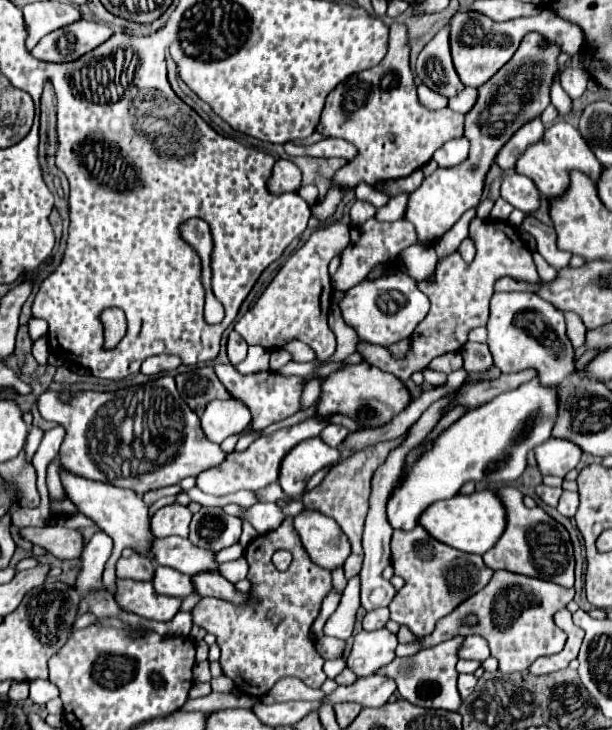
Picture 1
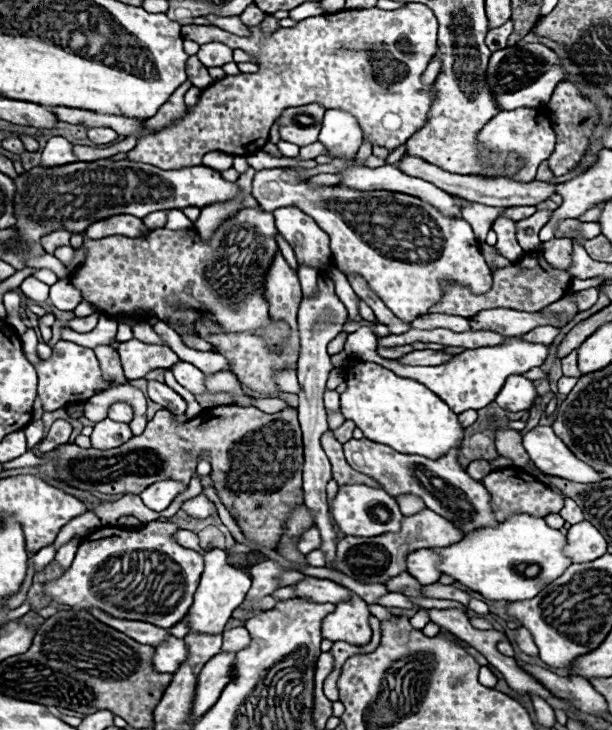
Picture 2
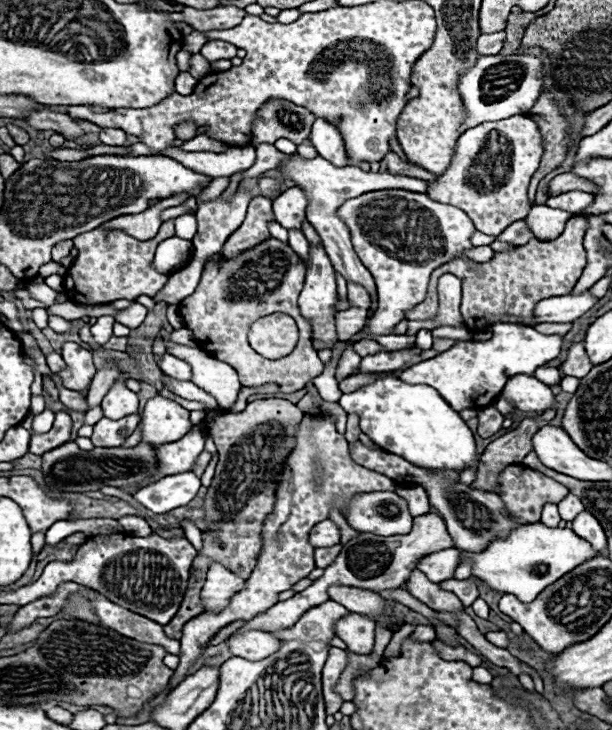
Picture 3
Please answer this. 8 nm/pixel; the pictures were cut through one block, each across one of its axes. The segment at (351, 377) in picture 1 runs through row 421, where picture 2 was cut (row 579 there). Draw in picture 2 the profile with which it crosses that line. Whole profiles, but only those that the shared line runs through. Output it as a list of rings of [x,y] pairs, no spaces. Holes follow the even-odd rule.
[[[426,508],[414,516],[406,516],[402,520],[402,530],[398,534],[382,534],[382,536],[372,536],[372,538],[344,536],[336,548],[334,568],[364,584],[384,584],[390,578],[406,572],[408,554],[422,550],[422,548],[450,546],[450,544],[456,544],[458,540],[462,540],[462,532],[458,532],[458,528],[454,528],[452,522],[448,522],[446,518]]]

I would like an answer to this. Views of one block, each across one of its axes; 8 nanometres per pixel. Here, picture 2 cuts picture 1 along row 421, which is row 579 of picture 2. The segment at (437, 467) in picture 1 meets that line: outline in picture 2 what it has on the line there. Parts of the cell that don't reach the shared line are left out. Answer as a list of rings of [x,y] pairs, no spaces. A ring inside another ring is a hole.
[[[520,514],[508,518],[506,522],[500,522],[498,528],[476,530],[454,546],[432,550],[438,550],[438,554],[442,554],[444,558],[440,564],[442,574],[454,576],[468,590],[480,592],[488,600],[520,602],[534,598],[572,564],[572,560],[564,554],[566,542],[568,538],[560,530],[546,526],[542,518]],[[520,564],[538,564],[542,570],[538,576],[526,578],[516,570],[516,566]]]

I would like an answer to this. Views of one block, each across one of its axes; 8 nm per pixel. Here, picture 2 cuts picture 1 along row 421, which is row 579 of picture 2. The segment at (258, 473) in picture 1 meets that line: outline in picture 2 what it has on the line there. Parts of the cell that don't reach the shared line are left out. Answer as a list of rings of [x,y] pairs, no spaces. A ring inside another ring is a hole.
[[[306,578],[302,582],[298,582],[296,586],[296,596],[308,596],[312,602],[332,602],[332,604],[340,604],[340,602],[350,602],[352,592],[332,580],[320,580],[320,578]]]

